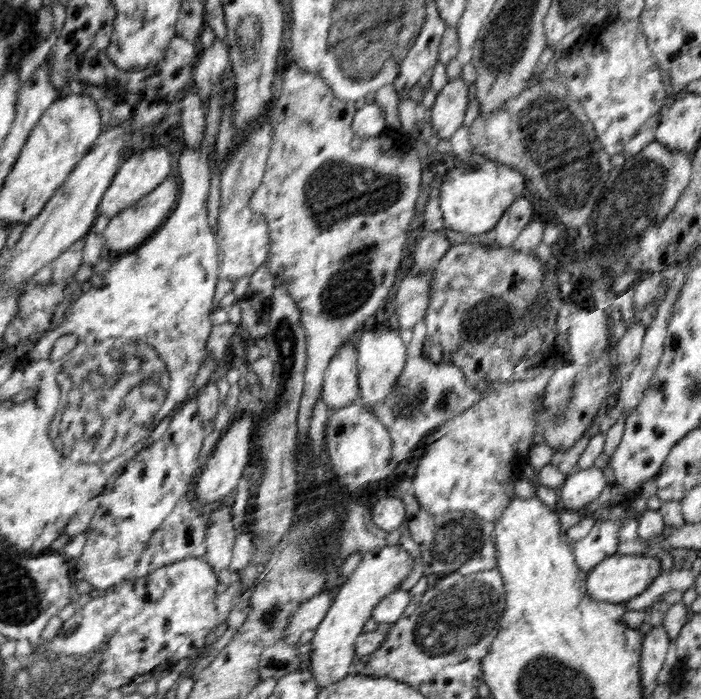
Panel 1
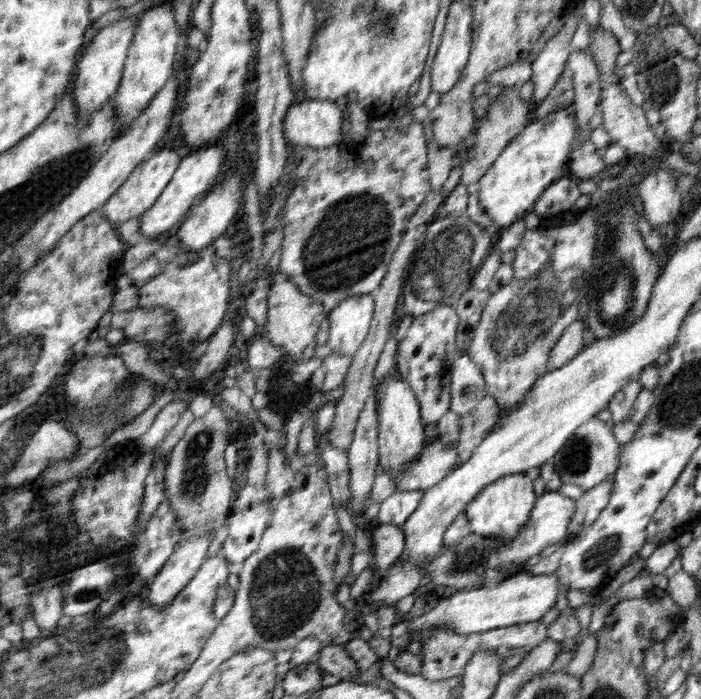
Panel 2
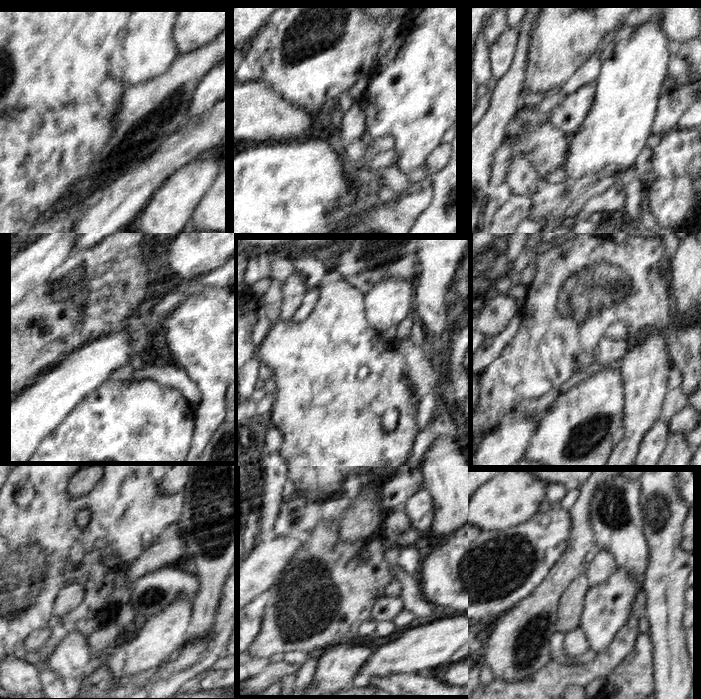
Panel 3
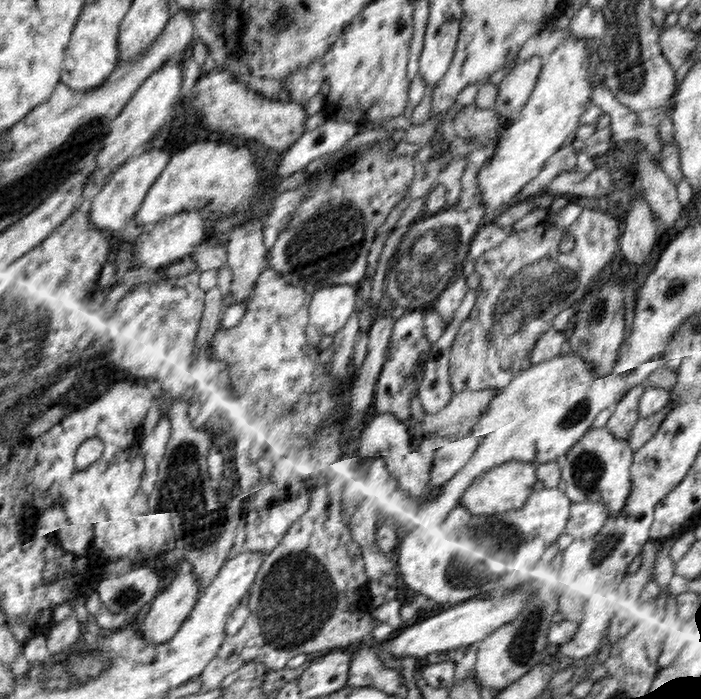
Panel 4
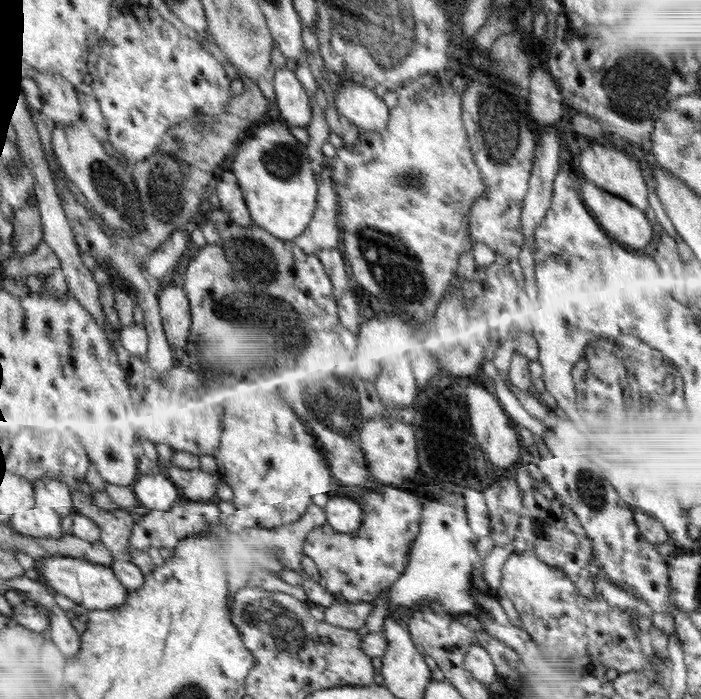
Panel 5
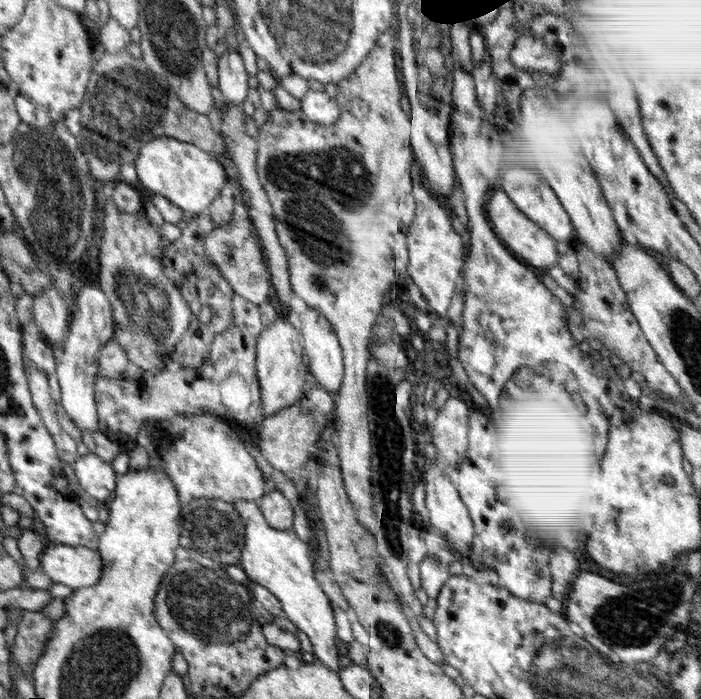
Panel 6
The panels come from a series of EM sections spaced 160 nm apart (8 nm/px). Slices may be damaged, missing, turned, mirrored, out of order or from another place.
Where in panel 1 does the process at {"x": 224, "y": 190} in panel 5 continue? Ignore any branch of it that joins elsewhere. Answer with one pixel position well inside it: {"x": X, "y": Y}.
{"x": 519, "y": 216}

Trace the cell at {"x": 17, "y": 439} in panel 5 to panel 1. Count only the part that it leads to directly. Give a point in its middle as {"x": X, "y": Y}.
{"x": 700, "y": 458}

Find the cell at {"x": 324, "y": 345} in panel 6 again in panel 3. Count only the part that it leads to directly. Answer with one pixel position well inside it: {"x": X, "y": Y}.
{"x": 387, "y": 304}

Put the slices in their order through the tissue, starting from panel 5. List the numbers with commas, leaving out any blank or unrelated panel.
5, 1, 6, 2, 4, 3

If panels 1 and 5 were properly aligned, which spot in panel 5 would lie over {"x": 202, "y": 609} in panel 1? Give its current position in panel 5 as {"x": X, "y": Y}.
{"x": 517, "y": 609}

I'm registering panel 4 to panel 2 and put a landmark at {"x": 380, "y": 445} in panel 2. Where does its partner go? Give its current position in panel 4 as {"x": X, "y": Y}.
{"x": 362, "y": 446}

